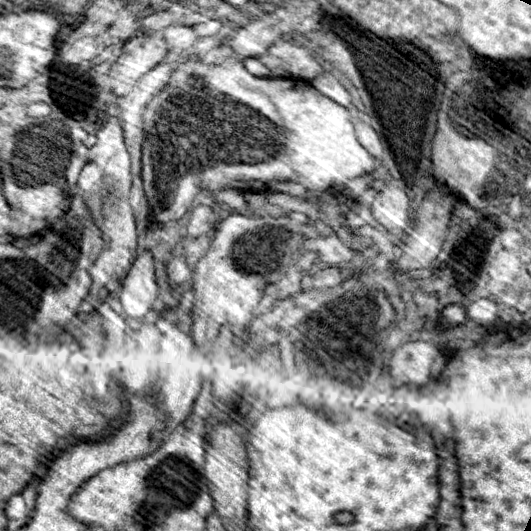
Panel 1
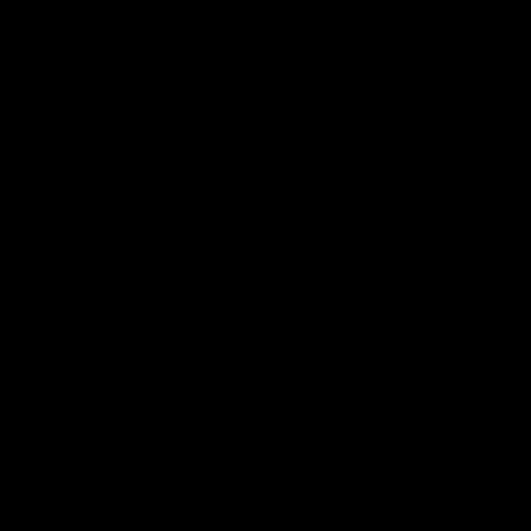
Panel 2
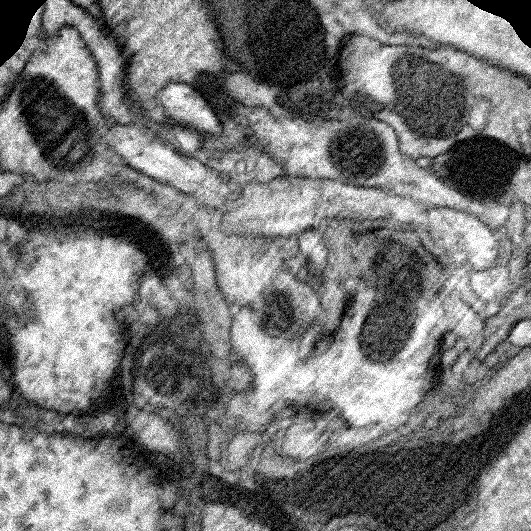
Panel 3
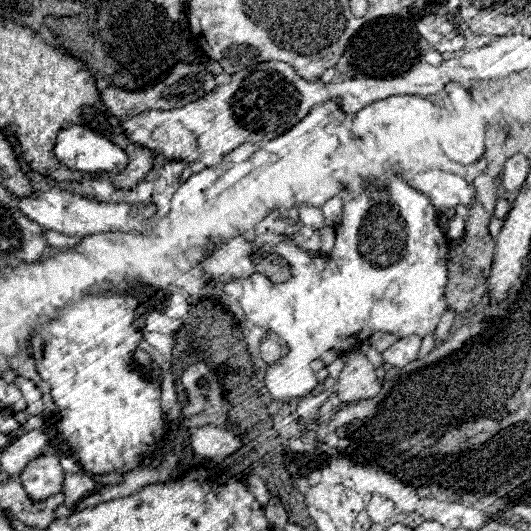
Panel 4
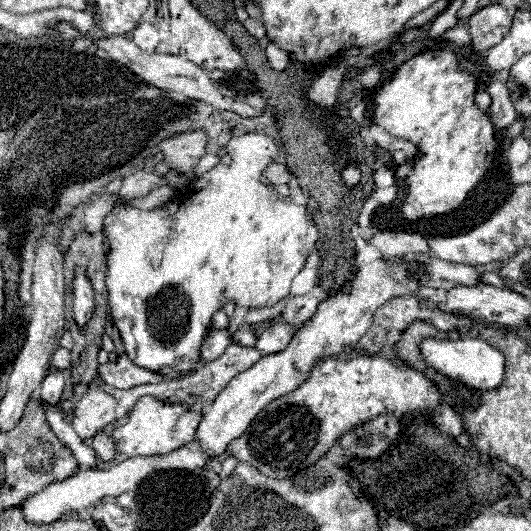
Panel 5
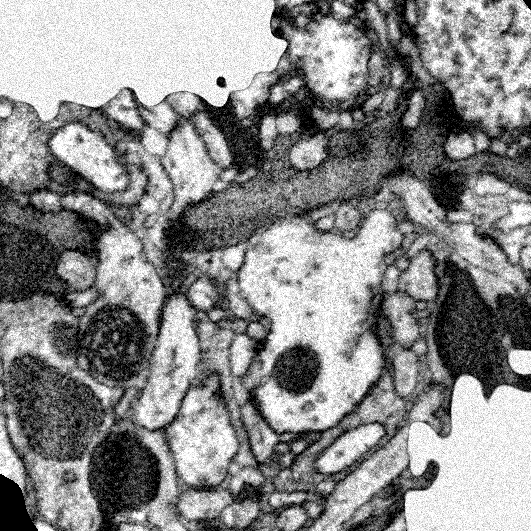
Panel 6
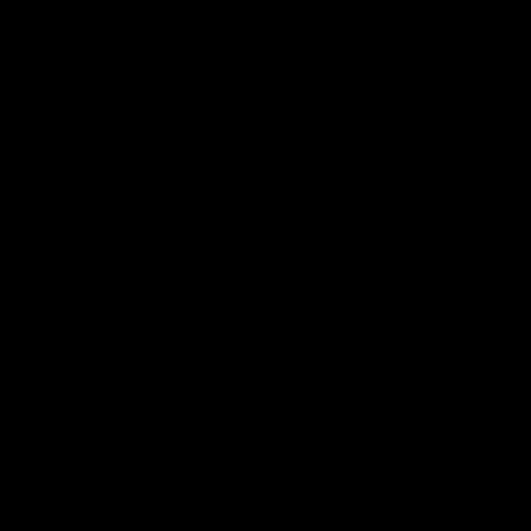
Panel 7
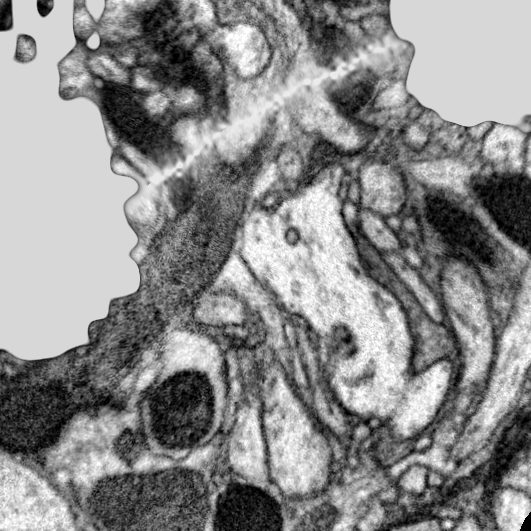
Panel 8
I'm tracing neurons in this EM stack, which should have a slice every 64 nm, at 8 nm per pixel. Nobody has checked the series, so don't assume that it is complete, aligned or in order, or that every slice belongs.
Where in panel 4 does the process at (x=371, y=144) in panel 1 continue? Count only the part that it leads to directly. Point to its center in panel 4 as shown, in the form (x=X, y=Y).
(x=398, y=354)

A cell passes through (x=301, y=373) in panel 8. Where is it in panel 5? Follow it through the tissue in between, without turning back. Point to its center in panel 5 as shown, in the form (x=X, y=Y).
(x=216, y=342)

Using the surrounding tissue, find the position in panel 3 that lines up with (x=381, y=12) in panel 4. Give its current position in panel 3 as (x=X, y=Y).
(x=497, y=135)

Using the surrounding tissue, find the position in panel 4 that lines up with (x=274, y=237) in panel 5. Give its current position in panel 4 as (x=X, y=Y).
(x=274, y=289)

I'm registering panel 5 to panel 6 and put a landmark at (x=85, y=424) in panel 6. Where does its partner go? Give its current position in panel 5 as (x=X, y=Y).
(x=232, y=505)

